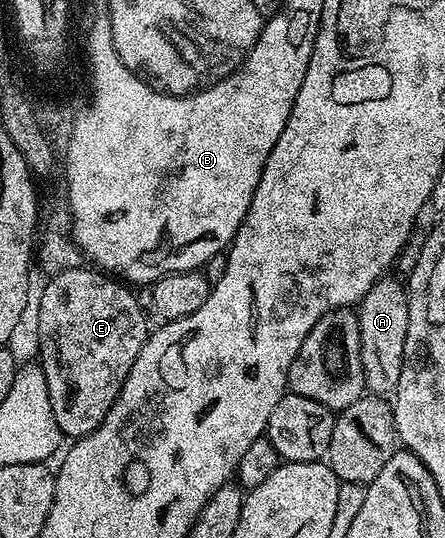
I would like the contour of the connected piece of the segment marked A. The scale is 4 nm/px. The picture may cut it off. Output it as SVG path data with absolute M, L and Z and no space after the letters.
M389 279L377 280L356 308L360 322L360 362L364 366L364 382L374 394L390 394L398 387L400 370L404 366L404 338L408 338L408 292L403 281L401 284L398 280Z

